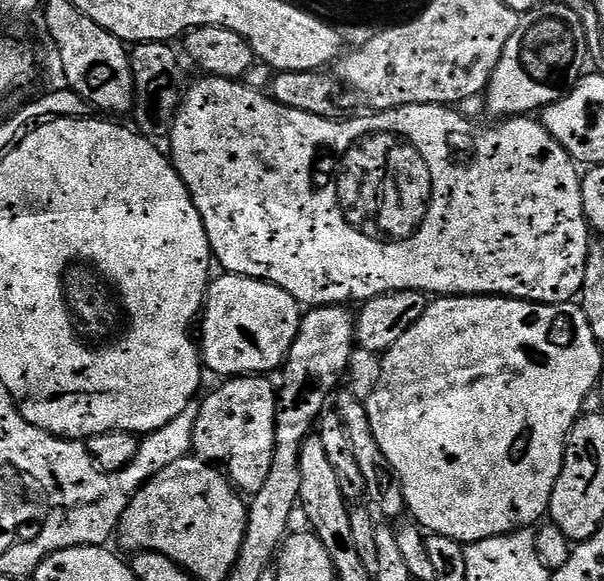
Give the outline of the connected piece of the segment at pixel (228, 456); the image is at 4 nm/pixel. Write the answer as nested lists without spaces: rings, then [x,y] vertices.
[[[247,375],[231,377],[221,382],[219,389],[214,389],[200,401],[200,415],[196,419],[196,431],[192,435],[193,452],[203,461],[219,466],[230,478],[230,484],[246,495],[253,495],[264,487],[268,480],[268,471],[272,467],[272,455],[276,443],[276,411],[278,410],[278,389],[266,375]]]

